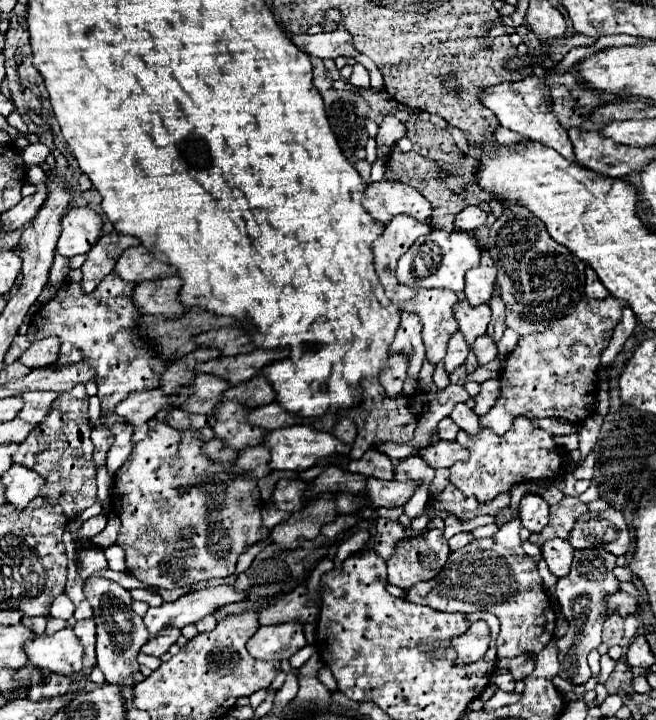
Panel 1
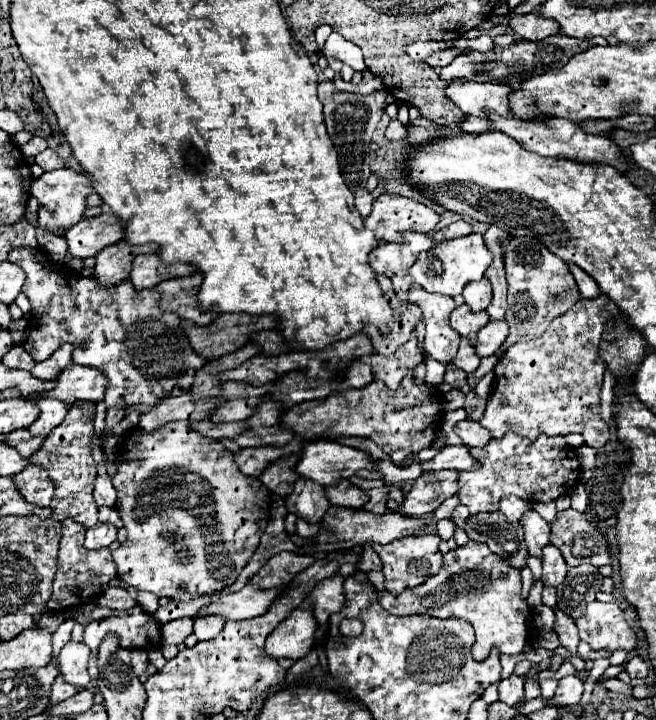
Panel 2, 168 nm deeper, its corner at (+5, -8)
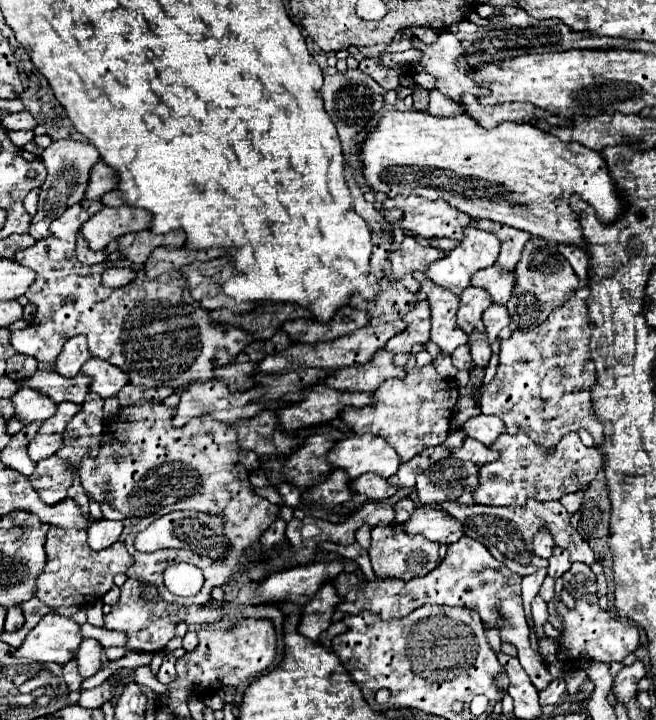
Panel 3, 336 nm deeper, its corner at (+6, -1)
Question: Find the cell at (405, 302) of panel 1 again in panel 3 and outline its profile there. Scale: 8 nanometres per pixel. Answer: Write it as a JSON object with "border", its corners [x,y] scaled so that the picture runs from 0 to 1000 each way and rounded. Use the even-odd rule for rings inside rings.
{"border":[[[643,383],[631,386],[643,394],[640,403],[649,406],[655,419],[655,433],[659,433],[655,472],[668,478],[677,492],[689,492],[701,478],[710,478],[713,472],[713,464],[701,461],[701,456],[695,453],[695,431],[701,414],[689,403],[680,403],[652,386]]]}

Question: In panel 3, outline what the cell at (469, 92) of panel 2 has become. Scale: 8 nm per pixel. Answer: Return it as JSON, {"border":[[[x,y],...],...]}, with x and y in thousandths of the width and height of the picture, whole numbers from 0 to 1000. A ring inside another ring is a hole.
{"border":[[[677,42],[668,56],[655,64],[646,64],[640,56],[631,56],[631,67],[643,69],[643,83],[628,89],[631,100],[652,100],[665,108],[665,125],[671,125],[677,133],[689,136],[692,142],[701,142],[704,131],[723,131],[723,133],[744,133],[744,125],[729,119],[720,111],[720,100],[710,89],[704,89],[701,78],[701,56]]]}

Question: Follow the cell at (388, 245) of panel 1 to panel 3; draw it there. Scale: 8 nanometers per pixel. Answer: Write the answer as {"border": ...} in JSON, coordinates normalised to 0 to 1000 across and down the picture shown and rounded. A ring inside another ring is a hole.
{"border":[[[619,328],[610,339],[607,347],[595,350],[591,361],[598,364],[598,383],[610,389],[625,406],[637,403],[637,392],[631,389],[628,378],[649,375],[649,367],[668,361],[677,356],[677,347],[659,344],[659,342],[643,342],[637,333],[628,328]]]}

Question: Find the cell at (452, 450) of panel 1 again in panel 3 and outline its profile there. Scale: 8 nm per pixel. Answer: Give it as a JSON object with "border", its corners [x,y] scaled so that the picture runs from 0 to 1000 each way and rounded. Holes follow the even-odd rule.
{"border":[[[710,608],[704,622],[695,622],[695,628],[689,628],[689,636],[716,639],[723,644],[744,644],[744,642],[753,642],[759,636],[759,628],[747,625],[735,614],[726,614],[723,608]]]}

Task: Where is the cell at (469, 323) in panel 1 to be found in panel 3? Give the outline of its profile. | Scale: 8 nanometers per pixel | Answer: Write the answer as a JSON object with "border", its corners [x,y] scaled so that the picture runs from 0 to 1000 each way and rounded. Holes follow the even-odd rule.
{"border":[[[710,400],[701,411],[701,428],[695,433],[698,453],[716,464],[720,458],[738,458],[735,453],[735,433],[750,422],[744,406],[735,400]]]}

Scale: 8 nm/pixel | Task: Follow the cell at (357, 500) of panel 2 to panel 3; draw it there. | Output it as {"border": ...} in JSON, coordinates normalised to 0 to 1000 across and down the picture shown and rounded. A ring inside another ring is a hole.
{"border":[[[555,658],[546,661],[534,669],[534,681],[540,686],[552,686],[561,694],[582,694],[582,692],[595,692],[604,686],[604,681],[598,675],[591,675],[588,664],[573,661],[573,658]]]}

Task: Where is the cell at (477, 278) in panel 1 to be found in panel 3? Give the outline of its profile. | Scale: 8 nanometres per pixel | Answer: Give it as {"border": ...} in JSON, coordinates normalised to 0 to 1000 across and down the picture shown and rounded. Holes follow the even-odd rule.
{"border":[[[747,369],[720,383],[720,397],[738,400],[747,408],[750,419],[771,422],[784,400],[784,381],[762,375],[756,369]]]}

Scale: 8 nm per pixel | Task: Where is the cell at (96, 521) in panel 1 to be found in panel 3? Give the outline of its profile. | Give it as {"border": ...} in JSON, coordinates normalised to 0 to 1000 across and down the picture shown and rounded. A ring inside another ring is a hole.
{"border":[[[143,722],[134,733],[134,756],[140,764],[155,764],[174,756],[186,742],[189,728],[174,722]]]}

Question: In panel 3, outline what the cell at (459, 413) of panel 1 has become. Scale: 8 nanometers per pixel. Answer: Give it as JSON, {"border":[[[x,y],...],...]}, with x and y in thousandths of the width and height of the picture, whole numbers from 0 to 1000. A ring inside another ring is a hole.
{"border":[[[732,575],[726,581],[716,581],[704,589],[704,597],[710,606],[747,619],[762,603],[771,600],[771,592],[762,581],[756,578],[741,578],[741,575]]]}

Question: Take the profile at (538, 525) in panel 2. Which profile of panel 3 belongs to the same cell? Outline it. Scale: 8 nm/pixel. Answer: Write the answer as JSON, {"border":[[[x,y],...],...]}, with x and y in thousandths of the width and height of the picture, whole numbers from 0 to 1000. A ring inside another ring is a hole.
{"border":[[[823,733],[814,744],[814,769],[823,775],[838,775],[841,772],[841,761],[845,761],[845,750],[841,742],[832,733]]]}

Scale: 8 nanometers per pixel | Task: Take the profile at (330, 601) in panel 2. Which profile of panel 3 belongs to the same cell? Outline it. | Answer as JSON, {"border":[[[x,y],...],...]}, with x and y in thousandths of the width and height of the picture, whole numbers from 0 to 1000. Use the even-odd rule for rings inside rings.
{"border":[[[704,744],[695,756],[683,758],[677,778],[652,800],[616,808],[616,806],[549,806],[540,794],[518,794],[506,811],[512,817],[512,825],[518,828],[518,839],[512,844],[534,853],[564,847],[564,850],[579,850],[585,861],[598,861],[598,858],[616,858],[628,847],[646,839],[707,842],[707,844],[729,847],[735,867],[741,872],[759,872],[765,881],[765,889],[784,892],[784,897],[790,900],[793,922],[799,925],[811,950],[820,958],[826,958],[838,950],[841,942],[832,931],[826,911],[814,906],[805,892],[808,875],[796,850],[793,806],[796,803],[784,797],[774,786],[759,781],[738,756],[732,756],[723,747]]]}

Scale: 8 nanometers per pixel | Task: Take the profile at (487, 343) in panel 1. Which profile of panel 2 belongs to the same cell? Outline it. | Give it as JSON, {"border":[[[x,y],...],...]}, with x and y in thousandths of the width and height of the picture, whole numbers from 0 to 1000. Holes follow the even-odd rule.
{"border":[[[745,446],[733,460],[727,463],[727,476],[724,488],[733,496],[748,496],[773,471],[776,465],[776,451],[773,446]]]}

